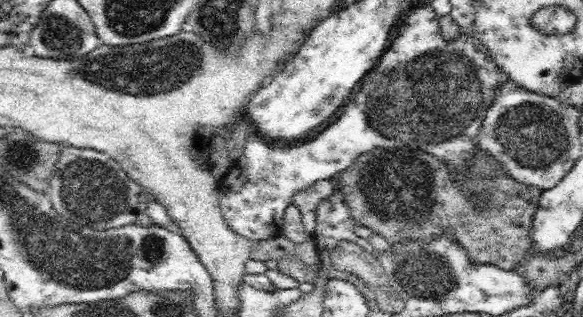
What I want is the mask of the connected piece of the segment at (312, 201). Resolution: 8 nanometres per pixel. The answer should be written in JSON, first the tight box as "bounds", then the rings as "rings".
{"bounds":[293,179,336,236],"rings":[[[331,179],[319,180],[305,190],[299,190],[293,196],[293,203],[301,211],[301,220],[308,236],[313,236],[317,219],[317,207],[320,206],[321,200],[331,196],[331,192],[336,190],[335,182]]]}

